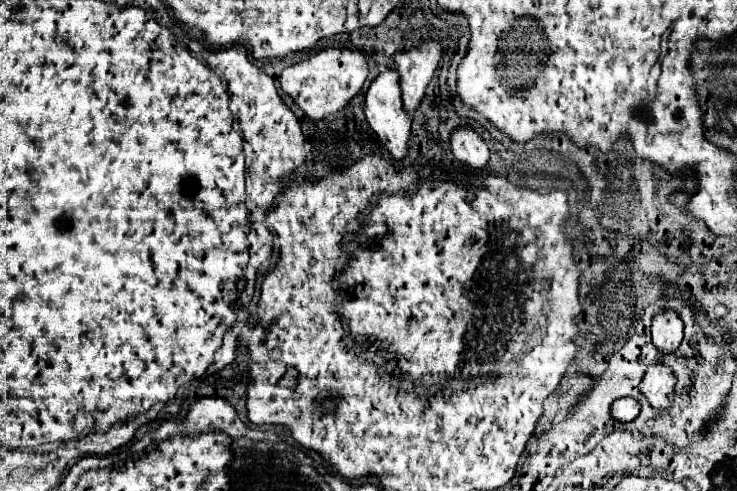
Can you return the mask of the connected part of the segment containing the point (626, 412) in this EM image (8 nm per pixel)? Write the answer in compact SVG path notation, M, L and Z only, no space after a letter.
M617 399L613 405L611 405L611 417L617 421L617 423L629 423L633 421L635 417L639 415L639 403L635 399Z

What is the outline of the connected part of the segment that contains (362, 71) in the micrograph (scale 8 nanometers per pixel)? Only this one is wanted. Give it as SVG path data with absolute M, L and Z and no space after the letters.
M326 47L297 65L283 69L281 89L293 97L305 115L311 119L321 119L343 109L361 91L367 73L367 61L361 53L345 47Z

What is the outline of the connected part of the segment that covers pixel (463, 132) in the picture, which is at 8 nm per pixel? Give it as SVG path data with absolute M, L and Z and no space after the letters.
M463 127L451 133L451 149L459 163L465 163L473 171L487 169L489 163L489 147L473 129Z

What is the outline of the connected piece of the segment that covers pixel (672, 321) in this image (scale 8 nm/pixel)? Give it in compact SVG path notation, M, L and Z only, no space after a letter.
M659 311L653 319L651 339L657 351L675 353L683 339L683 321L675 311Z

